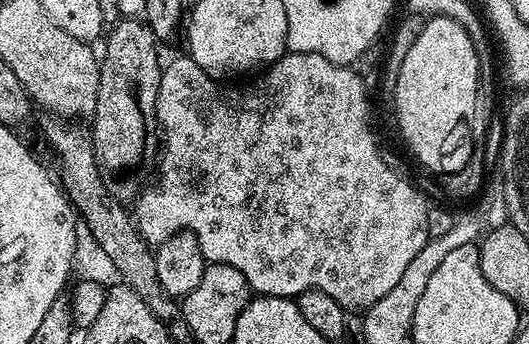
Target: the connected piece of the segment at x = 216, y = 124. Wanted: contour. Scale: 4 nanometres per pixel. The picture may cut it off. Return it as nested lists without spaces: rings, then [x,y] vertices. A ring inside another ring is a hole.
[[[285,53],[276,63],[272,63],[270,67],[262,72],[263,75],[256,83],[251,83],[248,87],[231,87],[235,85],[224,85],[220,80],[209,77],[209,73],[205,73],[201,69],[201,65],[197,65],[197,61],[193,61],[190,55],[180,54],[180,59],[175,59],[171,64],[162,68],[159,77],[159,92],[157,93],[157,120],[158,130],[161,132],[161,150],[159,155],[159,176],[155,179],[155,187],[147,187],[139,195],[139,208],[134,208],[133,218],[135,226],[138,228],[139,236],[143,238],[148,245],[158,245],[164,243],[171,235],[178,235],[181,231],[192,231],[197,237],[197,245],[201,245],[201,253],[207,258],[208,263],[224,263],[225,265],[233,265],[233,269],[238,269],[240,273],[245,273],[245,281],[251,286],[252,292],[256,296],[262,297],[272,295],[278,299],[289,299],[298,297],[306,291],[320,291],[321,293],[329,293],[329,297],[333,297],[333,301],[337,301],[337,305],[341,305],[348,312],[362,312],[364,309],[371,307],[377,301],[381,301],[381,297],[385,297],[385,293],[389,293],[389,289],[393,289],[393,285],[397,285],[397,280],[401,278],[401,273],[405,273],[405,268],[409,265],[409,261],[413,261],[413,257],[417,257],[417,253],[421,253],[421,245],[425,245],[425,241],[429,238],[427,234],[427,208],[429,200],[414,187],[407,179],[402,179],[389,164],[383,160],[383,155],[379,152],[379,147],[375,144],[375,135],[371,132],[371,111],[367,108],[367,87],[363,84],[363,79],[357,72],[351,71],[350,66],[334,63],[325,57],[321,57],[317,53]]]

